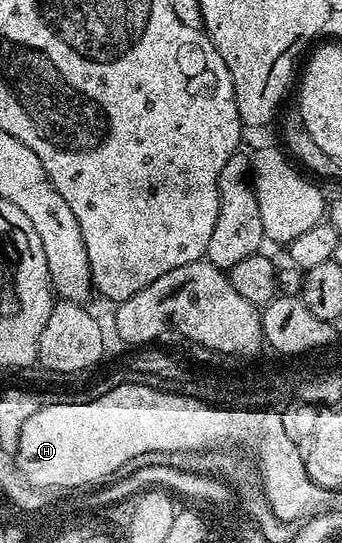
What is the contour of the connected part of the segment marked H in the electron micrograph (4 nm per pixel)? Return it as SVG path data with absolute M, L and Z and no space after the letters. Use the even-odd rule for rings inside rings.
M119 385L116 391L103 394L99 398L95 398L91 402L62 402L59 405L43 406L41 410L37 410L35 414L32 414L31 418L27 418L23 422L25 426L25 439L20 439L20 445L23 446L23 467L26 474L35 474L35 478L40 483L53 483L59 485L67 485L68 487L79 487L84 489L87 484L97 484L100 480L108 478L112 472L120 473L125 462L129 462L131 458L140 456L142 458L152 457L160 448L210 448L213 442L217 444L226 444L230 440L251 440L255 446L255 451L260 454L260 461L257 463L265 471L267 482L269 483L269 497L268 500L272 500L273 506L281 511L281 516L297 516L300 508L309 508L311 505L311 498L315 493L305 485L305 479L303 474L299 474L301 469L300 463L291 454L291 445L288 442L283 442L283 434L281 428L277 425L277 417L275 417L275 411L270 410L268 407L253 408L246 406L238 406L239 408L231 409L226 416L224 416L222 407L219 407L216 403L206 402L199 400L193 396L182 394L179 391L162 390L160 387L153 387L151 385Z

